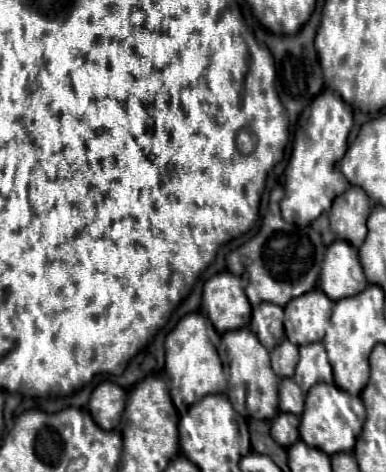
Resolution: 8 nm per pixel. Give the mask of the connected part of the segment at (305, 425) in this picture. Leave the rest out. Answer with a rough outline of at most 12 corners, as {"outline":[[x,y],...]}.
{"outline":[[334,384],[306,394],[300,436],[326,454],[352,452],[366,410]]}

